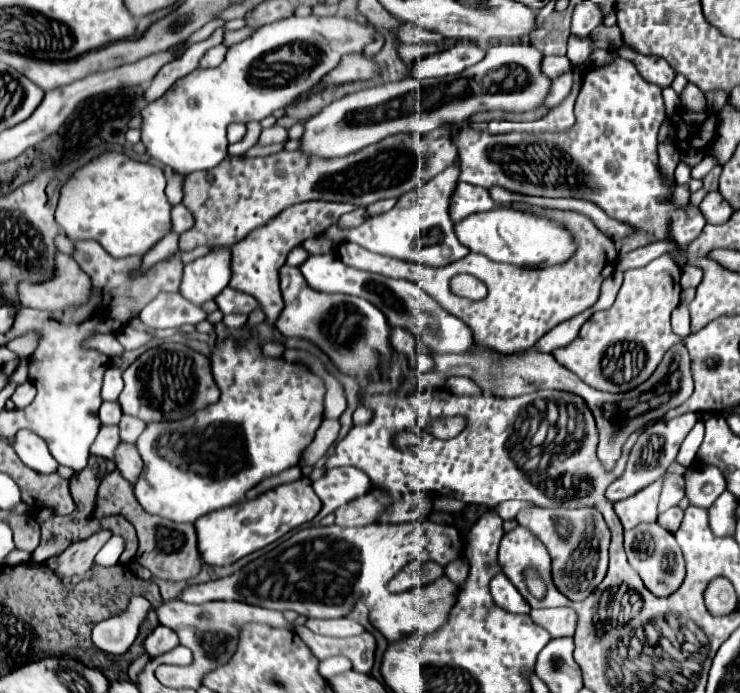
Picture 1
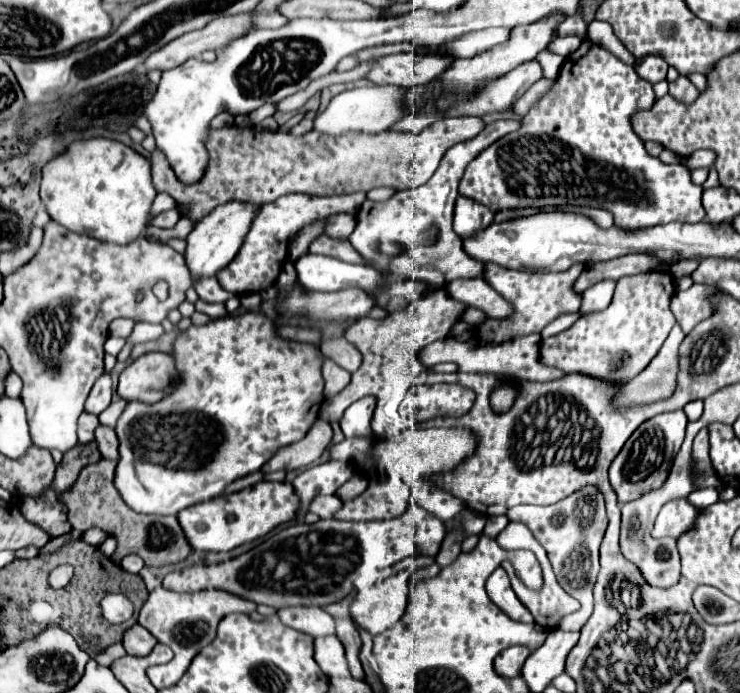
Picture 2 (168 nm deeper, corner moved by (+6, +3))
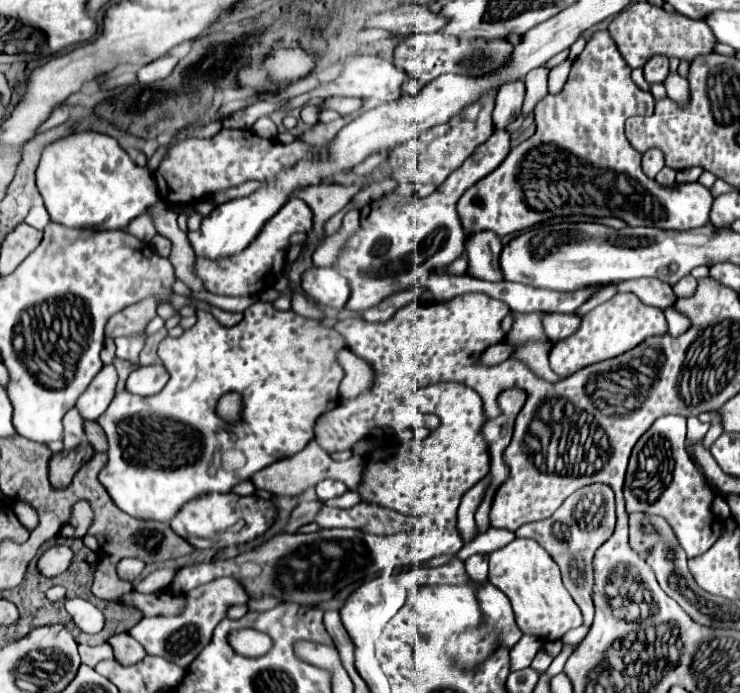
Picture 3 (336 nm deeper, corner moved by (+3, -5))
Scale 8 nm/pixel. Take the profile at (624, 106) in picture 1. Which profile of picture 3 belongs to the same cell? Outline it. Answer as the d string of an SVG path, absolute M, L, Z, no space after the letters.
M596 31L578 59L572 63L564 89L556 95L546 95L534 107L534 135L512 147L508 157L492 173L488 173L488 177L474 183L460 197L458 215L466 235L490 229L502 237L560 215L612 215L626 221L630 227L646 225L658 229L694 229L706 225L712 207L710 191L698 181L664 187L656 179L646 177L640 167L640 153L624 135L624 121L628 117L654 113L652 93L638 89L638 85L630 79L630 71L632 69L622 59L608 31Z

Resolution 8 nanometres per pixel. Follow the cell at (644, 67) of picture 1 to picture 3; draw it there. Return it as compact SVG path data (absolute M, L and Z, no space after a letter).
M658 55L658 57L652 57L646 65L644 65L644 77L650 85L654 83L664 83L666 77L668 77L668 59Z

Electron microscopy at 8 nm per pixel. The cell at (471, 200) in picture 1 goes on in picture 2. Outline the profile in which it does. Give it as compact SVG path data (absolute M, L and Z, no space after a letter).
M467 197L457 199L453 229L459 237L467 239L473 233L489 227L491 223L493 223L493 213L489 209L483 209L483 205L473 205L473 201L467 201Z

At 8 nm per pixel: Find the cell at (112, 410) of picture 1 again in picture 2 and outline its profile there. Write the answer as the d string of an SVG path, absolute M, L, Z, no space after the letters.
M103 373L103 375L95 381L93 389L89 391L89 397L87 397L87 401L85 401L85 411L97 415L97 413L101 413L103 409L107 409L109 403L111 403L111 393L113 393L111 387L113 387L111 375L109 375L109 373Z

